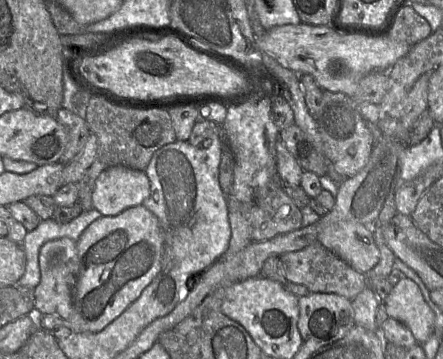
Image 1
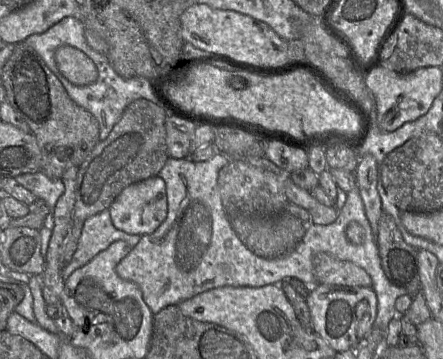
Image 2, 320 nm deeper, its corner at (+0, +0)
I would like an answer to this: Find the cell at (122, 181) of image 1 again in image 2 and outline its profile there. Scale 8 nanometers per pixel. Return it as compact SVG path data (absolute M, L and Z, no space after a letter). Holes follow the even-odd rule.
M157 175L127 186L109 211L117 229L140 236L153 233L168 213L165 181Z

